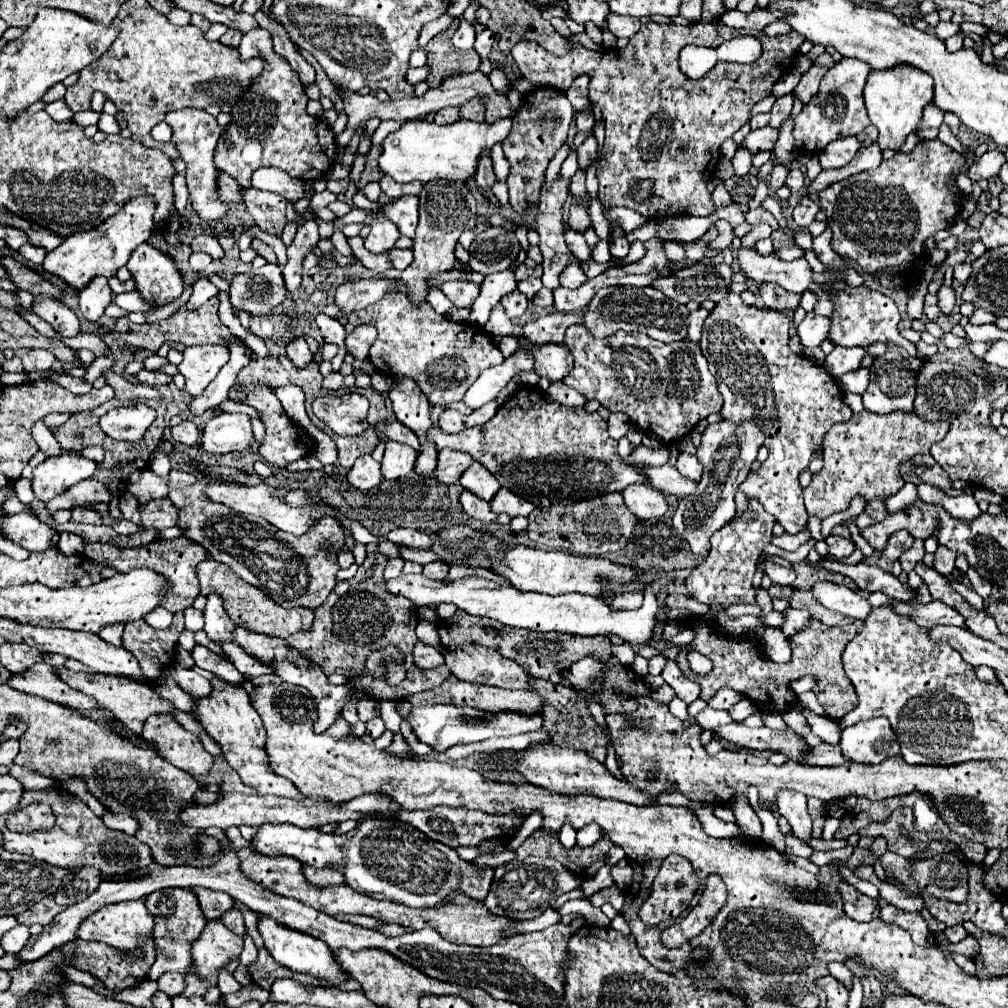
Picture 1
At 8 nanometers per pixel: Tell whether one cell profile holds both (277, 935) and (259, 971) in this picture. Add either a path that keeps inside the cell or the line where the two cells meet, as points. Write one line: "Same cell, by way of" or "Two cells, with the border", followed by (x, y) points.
Two cells, with the border (265, 948), (280, 965), (287, 967), (290, 971), (311, 975), (311, 978), (328, 982), (329, 986)

